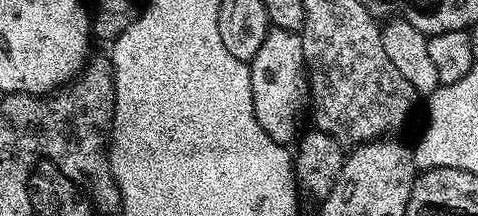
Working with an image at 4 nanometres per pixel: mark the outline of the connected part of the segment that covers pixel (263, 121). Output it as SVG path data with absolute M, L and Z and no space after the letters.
M270 28L269 33L263 39L263 47L255 51L253 60L248 62L248 67L251 75L253 114L259 127L267 131L267 135L271 135L275 143L288 146L296 142L299 137L296 121L300 119L304 109L306 112L311 101L309 71L305 68L301 34Z

